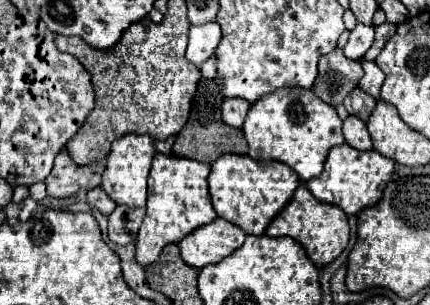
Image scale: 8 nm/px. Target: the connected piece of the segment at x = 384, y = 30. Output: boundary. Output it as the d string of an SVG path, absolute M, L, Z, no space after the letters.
M383 23L383 25L379 25L379 27L375 27L375 43L371 45L371 49L365 53L365 61L375 61L377 59L377 55L383 51L383 47L385 47L385 43L395 35L395 25L391 25L391 23Z

